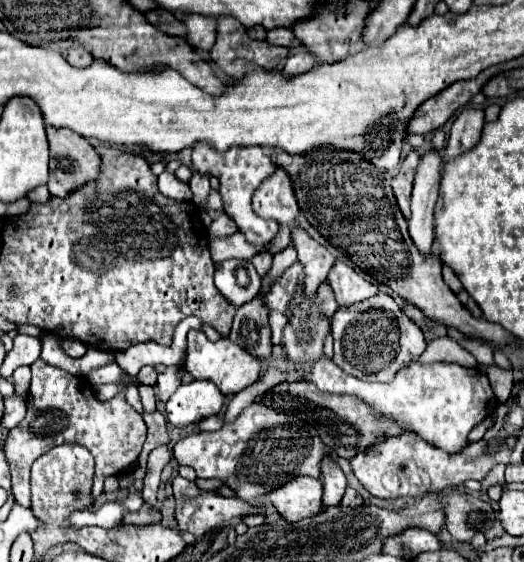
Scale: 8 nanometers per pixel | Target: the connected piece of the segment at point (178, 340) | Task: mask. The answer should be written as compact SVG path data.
M186 317L182 325L176 327L176 335L170 347L162 347L156 343L140 343L136 347L130 347L124 353L116 355L118 365L128 371L128 375L134 379L134 383L138 383L138 371L144 365L182 365L182 357L184 357L184 341L190 329L200 329L202 321L196 317Z

